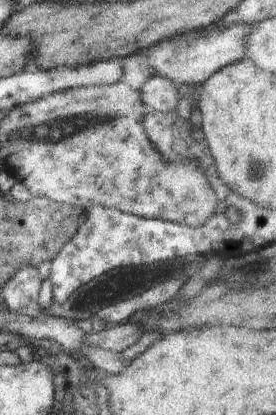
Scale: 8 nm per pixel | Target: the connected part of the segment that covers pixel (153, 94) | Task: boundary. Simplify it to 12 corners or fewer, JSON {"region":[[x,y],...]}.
{"region":[[151,76],[141,85],[141,99],[150,111],[176,111],[177,86]]}

